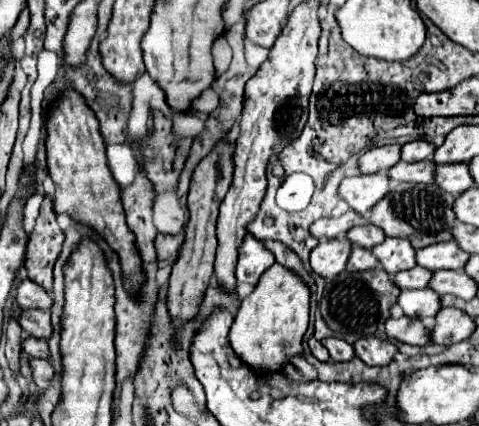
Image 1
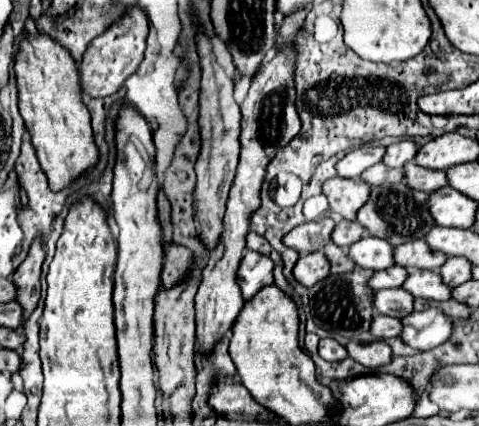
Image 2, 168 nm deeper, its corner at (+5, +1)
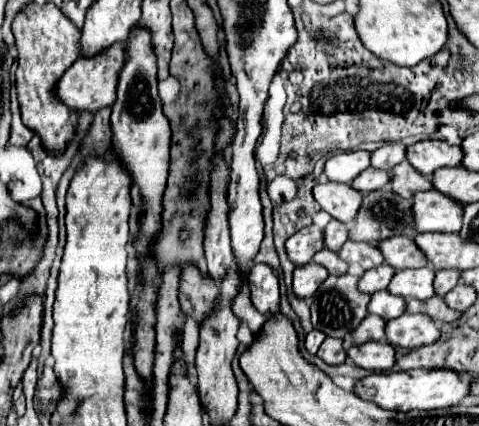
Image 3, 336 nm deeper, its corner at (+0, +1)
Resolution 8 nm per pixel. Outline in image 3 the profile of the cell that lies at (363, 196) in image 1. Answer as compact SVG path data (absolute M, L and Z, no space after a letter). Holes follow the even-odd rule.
M320 181L312 193L320 207L342 223L352 225L358 209L362 207L362 193L352 189L348 183Z

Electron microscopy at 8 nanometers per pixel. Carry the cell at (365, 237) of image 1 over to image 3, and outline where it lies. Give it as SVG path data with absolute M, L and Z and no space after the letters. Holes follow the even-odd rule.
M332 219L326 229L324 229L324 241L326 247L330 247L332 251L340 251L340 247L348 241L348 227L344 223L336 223L336 219Z

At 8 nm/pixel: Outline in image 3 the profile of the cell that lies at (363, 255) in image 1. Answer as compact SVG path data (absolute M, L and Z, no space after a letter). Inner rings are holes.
M324 247L322 251L318 251L314 255L314 261L320 263L322 267L326 267L330 271L330 275L344 275L348 271L348 263L340 259L340 255L336 251L330 251L328 247Z

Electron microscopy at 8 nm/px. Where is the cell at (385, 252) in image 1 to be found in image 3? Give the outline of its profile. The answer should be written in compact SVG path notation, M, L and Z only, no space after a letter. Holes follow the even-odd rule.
M348 241L338 253L346 263L358 263L362 269L372 269L384 263L384 257L380 249L374 243L360 243L360 241Z

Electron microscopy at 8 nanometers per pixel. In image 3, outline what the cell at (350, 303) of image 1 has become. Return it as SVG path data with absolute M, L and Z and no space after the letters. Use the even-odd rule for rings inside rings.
M330 275L318 287L318 291L308 299L314 329L320 329L330 337L340 337L342 339L362 323L362 319L368 315L370 295L366 295L358 289L358 281L360 281L360 277L352 277L352 275L340 275L340 277Z

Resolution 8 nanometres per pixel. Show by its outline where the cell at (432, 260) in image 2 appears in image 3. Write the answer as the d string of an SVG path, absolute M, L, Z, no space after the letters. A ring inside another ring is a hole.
M392 237L392 239L386 239L384 243L378 243L378 247L384 255L384 261L392 265L394 269L410 269L410 267L428 265L426 255L408 237Z

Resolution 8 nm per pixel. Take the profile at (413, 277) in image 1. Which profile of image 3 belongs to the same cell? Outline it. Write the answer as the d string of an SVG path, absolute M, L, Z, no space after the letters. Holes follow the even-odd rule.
M382 263L380 267L374 267L372 271L364 271L358 289L362 293L374 293L374 291L382 291L390 285L392 277L394 277L396 269L392 269L388 263Z

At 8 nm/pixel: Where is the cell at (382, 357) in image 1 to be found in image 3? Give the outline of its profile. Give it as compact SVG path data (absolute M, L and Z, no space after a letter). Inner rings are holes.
M368 341L348 349L350 361L368 371L390 371L394 367L394 347L388 341Z

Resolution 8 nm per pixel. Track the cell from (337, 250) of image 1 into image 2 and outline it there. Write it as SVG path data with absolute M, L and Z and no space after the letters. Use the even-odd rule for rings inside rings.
M321 251L301 255L299 261L293 267L293 277L303 285L303 287L313 287L321 279L329 275L329 263L327 257Z

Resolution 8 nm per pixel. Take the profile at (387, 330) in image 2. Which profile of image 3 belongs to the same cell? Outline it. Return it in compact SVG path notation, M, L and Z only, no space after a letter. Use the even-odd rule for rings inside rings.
M366 315L364 323L360 323L360 327L352 335L356 337L356 343L382 341L386 335L386 321L378 315Z

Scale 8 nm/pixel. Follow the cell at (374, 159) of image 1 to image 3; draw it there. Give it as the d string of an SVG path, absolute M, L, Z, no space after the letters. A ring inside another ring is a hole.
M370 151L336 153L326 161L324 175L336 183L352 183L368 167L370 167Z

